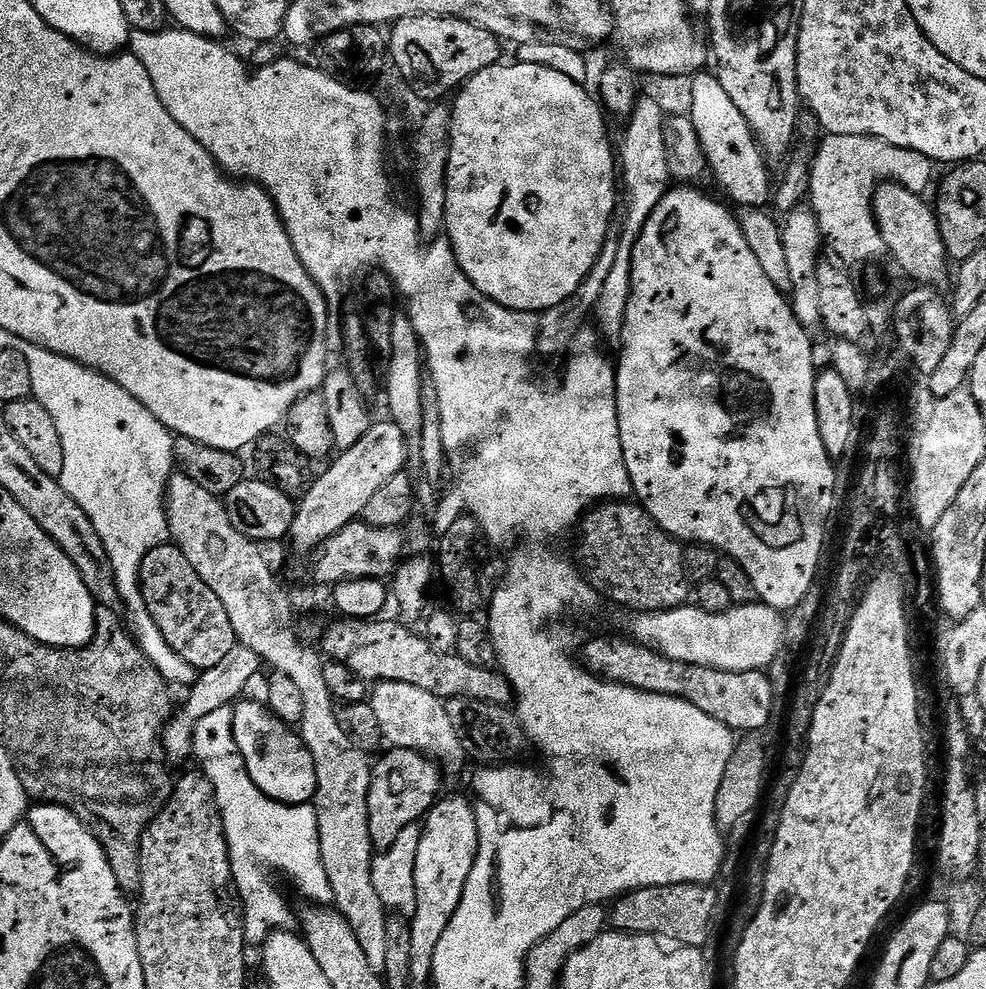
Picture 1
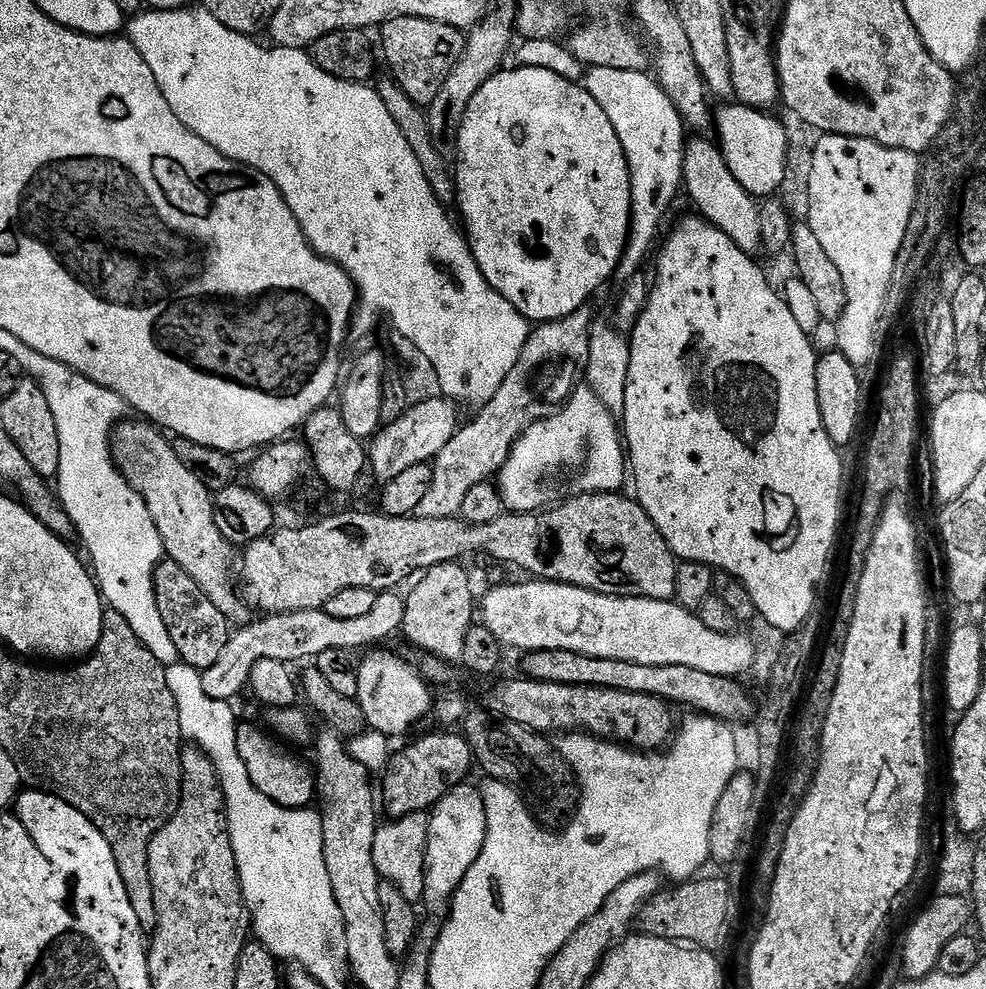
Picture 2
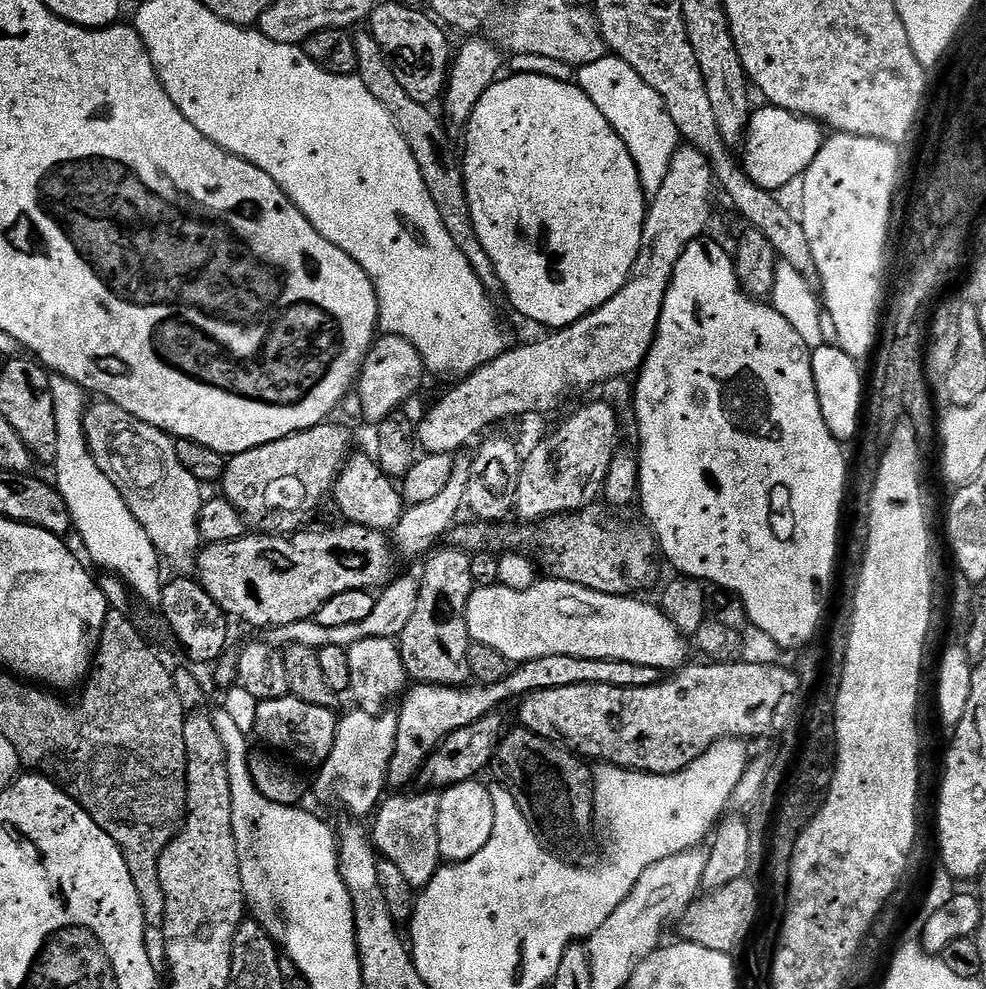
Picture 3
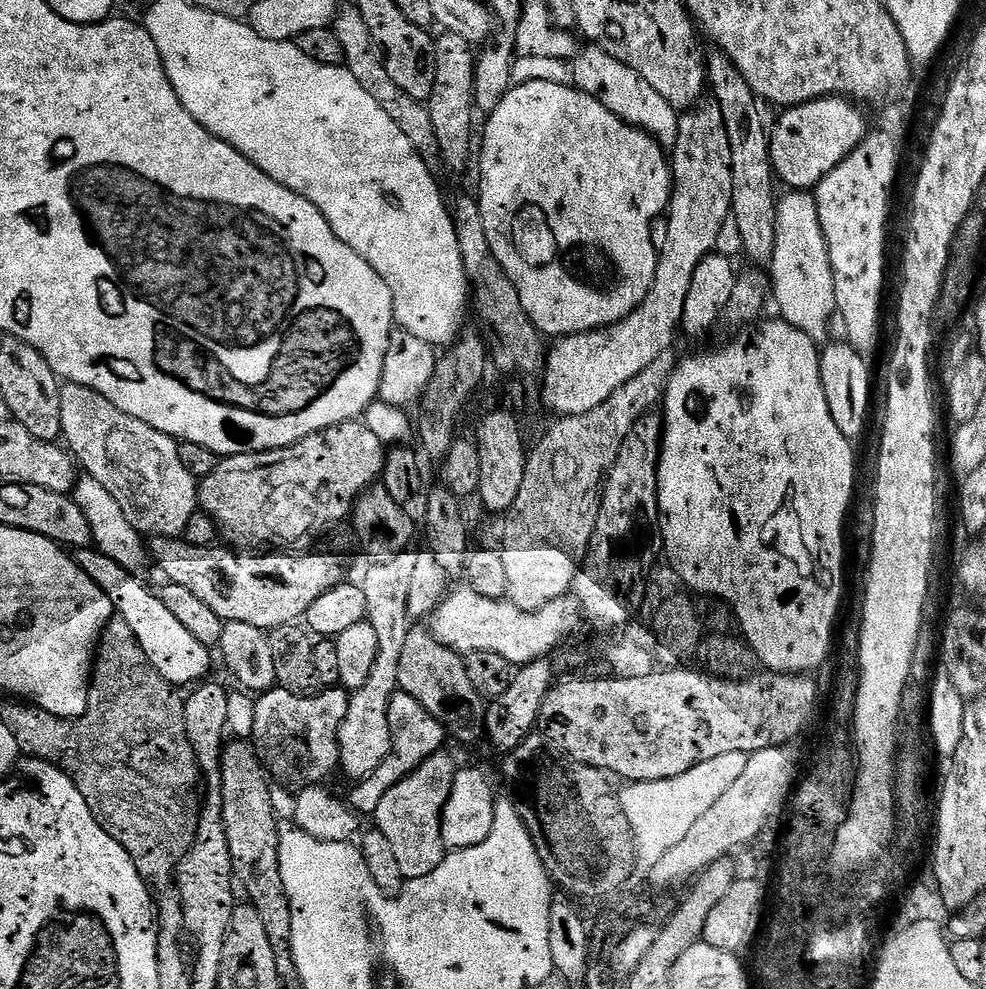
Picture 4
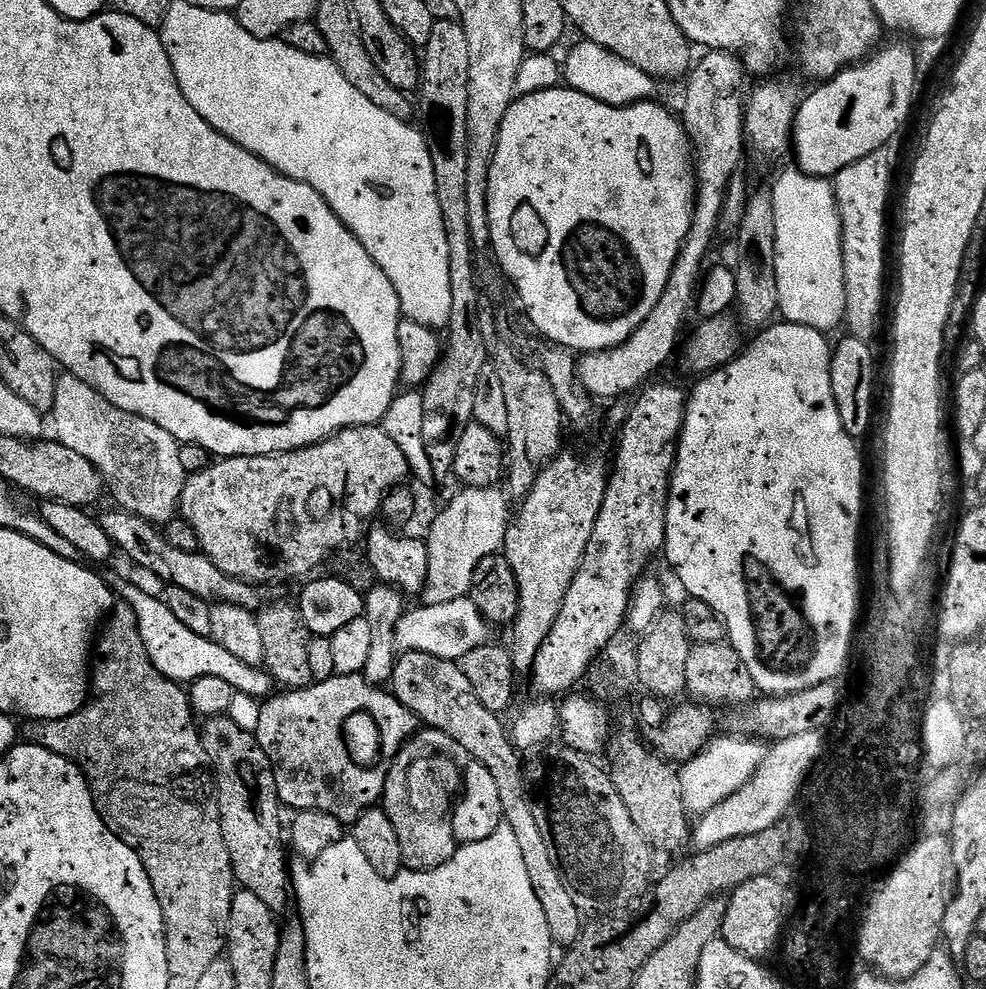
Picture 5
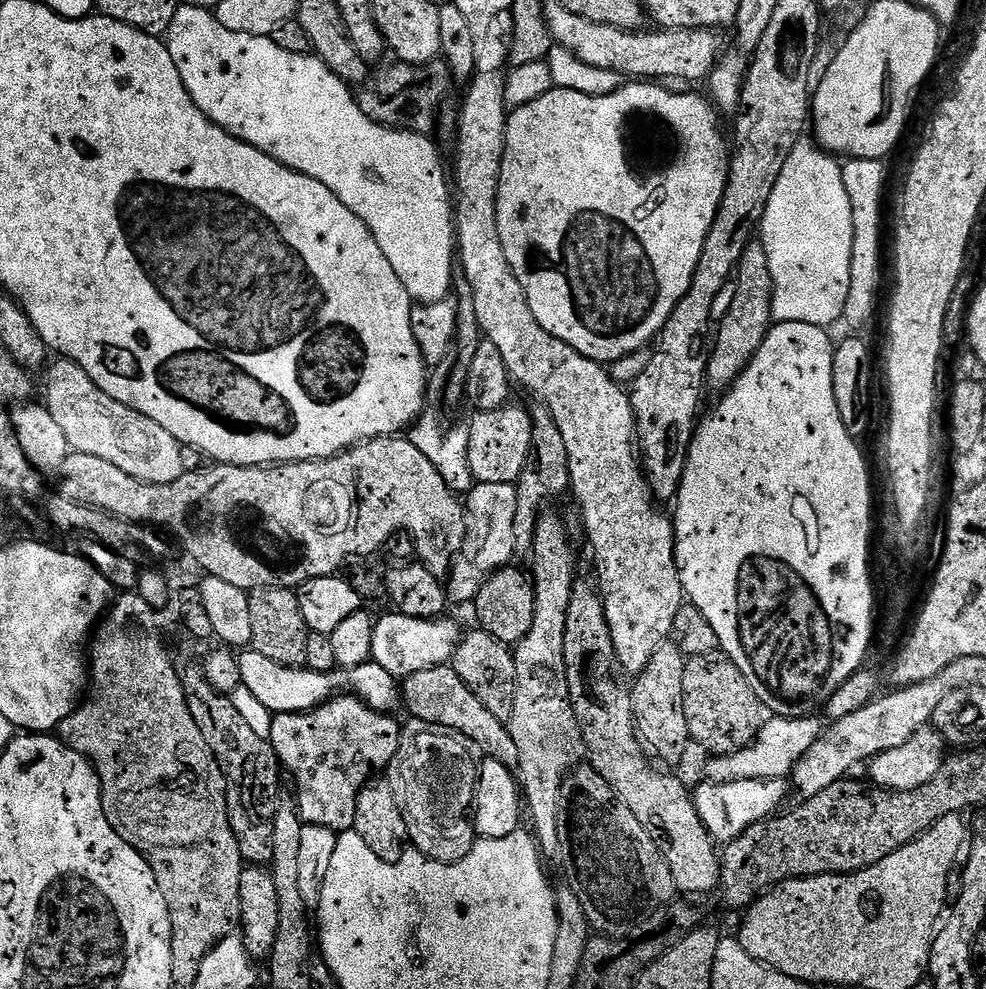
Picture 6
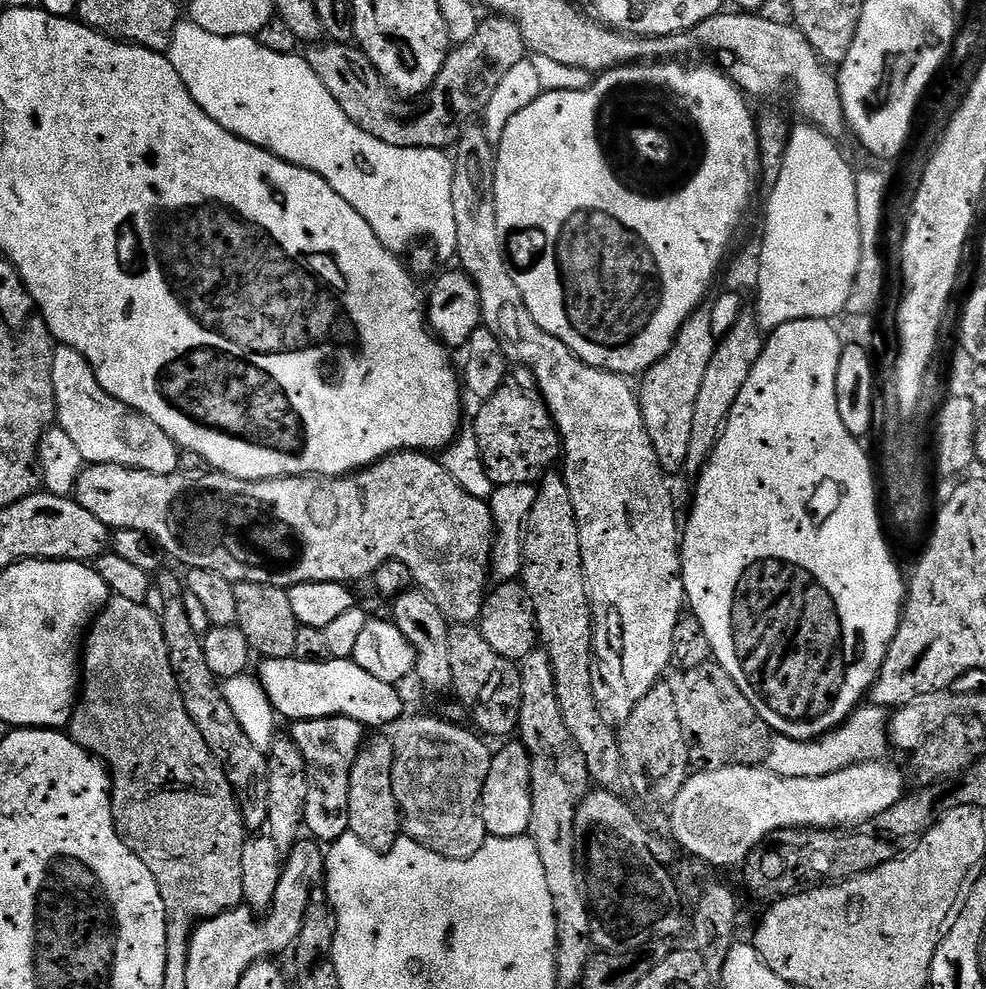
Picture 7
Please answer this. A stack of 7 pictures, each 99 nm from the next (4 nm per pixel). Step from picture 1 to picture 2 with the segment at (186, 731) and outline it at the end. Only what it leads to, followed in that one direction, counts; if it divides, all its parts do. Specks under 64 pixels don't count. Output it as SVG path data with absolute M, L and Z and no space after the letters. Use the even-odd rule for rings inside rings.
M396 590L379 593L374 602L374 610L370 610L370 614L361 614L359 618L330 618L330 614L326 614L318 608L302 610L301 612L278 612L261 615L259 617L261 620L253 619L251 622L237 627L229 635L226 646L222 646L222 654L218 658L218 662L214 662L214 666L203 669L202 686L206 686L206 694L210 694L210 698L231 702L241 695L240 691L243 688L245 691L249 687L248 679L254 670L254 666L258 666L258 662L262 662L266 658L274 658L285 662L293 662L292 660L311 661L318 654L323 654L325 650L346 650L355 653L356 648L368 650L373 646L383 645L380 644L383 640L390 639L395 632L397 635L404 627L404 619L406 618L405 597L403 595L399 596L400 594Z

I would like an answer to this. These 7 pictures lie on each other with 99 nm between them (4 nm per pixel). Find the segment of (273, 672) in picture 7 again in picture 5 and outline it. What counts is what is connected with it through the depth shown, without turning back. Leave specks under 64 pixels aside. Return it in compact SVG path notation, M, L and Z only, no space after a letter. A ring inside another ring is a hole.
M124 580L114 584L114 588L119 599L134 610L138 618L138 634L142 634L142 646L146 646L150 662L154 662L154 666L163 676L181 686L191 686L198 678L207 676L223 678L230 682L233 693L241 692L257 698L273 695L274 681L263 667L246 666L246 662L234 658L230 650L222 650L222 646L218 646L218 642L211 636L194 634L194 630L178 622L178 617L171 612L170 606L164 604L159 595L151 596L150 593L143 592L138 585L127 584Z

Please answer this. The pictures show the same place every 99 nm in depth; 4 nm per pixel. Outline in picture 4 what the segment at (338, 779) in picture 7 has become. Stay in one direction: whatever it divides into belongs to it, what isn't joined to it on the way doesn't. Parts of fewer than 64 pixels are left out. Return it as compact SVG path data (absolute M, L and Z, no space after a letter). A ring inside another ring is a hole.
M279 686L263 693L256 700L254 710L254 730L250 740L267 774L275 783L285 784L291 790L314 788L325 783L324 779L340 767L340 743L336 741L340 733L340 723L346 718L349 693L340 686L328 686L317 696L297 694ZM398 690L392 695L388 707L388 721L392 735L390 754L382 762L382 766L378 766L378 770L374 770L374 774L370 774L366 780L359 781L353 787L356 789L352 792L350 807L357 814L376 813L378 802L382 802L386 790L398 786L398 782L402 782L415 768L422 766L422 762L426 762L426 758L430 758L445 747L446 729L444 724L438 722L438 718L434 718L434 714L430 714L430 710L426 710L426 706L422 706L422 702L418 702L418 698L410 698L410 694Z

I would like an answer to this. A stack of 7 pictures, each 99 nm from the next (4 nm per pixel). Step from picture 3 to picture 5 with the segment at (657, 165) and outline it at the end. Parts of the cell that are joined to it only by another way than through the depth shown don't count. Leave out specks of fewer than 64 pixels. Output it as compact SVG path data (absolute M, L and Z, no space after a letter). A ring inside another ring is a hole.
M581 39L562 60L562 80L575 92L586 94L606 106L630 108L634 104L651 101L658 87L657 81L650 74L638 70L638 66L630 66L626 58L618 58L610 50L598 46L594 42Z

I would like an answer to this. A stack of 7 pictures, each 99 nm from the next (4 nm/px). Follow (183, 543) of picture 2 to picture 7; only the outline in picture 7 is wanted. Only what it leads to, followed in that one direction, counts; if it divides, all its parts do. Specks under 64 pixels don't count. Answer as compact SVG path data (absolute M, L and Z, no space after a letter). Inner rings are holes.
M57 347L54 354L54 394L58 427L70 434L78 454L88 464L121 464L150 474L169 476L180 467L181 449L146 414L106 394L86 358L73 348Z

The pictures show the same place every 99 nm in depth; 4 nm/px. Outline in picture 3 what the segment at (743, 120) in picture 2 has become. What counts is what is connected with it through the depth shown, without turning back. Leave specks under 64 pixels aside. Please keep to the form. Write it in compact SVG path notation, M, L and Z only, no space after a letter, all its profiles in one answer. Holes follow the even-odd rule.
M757 107L753 111L752 121L748 123L748 134L742 145L742 167L758 187L776 194L779 193L779 188L786 187L791 180L799 181L803 177L804 171L810 162L814 162L823 147L826 132L817 121L795 116L781 108L763 107Z

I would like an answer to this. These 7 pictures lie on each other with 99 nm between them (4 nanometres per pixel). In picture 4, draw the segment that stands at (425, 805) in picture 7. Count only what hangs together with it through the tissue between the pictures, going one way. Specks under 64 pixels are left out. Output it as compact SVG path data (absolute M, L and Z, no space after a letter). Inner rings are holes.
M441 750L426 758L426 762L422 762L422 766L418 766L407 778L398 782L398 786L386 790L374 813L375 831L386 834L405 881L417 880L438 870L446 855L442 838L442 814L458 771L458 764L446 753L447 751Z

